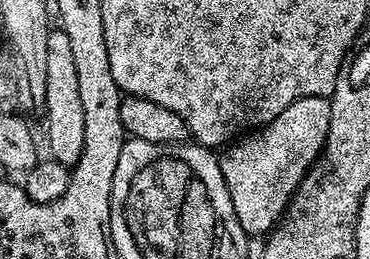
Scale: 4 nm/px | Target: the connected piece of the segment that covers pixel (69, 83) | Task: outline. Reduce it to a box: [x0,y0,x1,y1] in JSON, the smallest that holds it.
[43,29,85,168]

